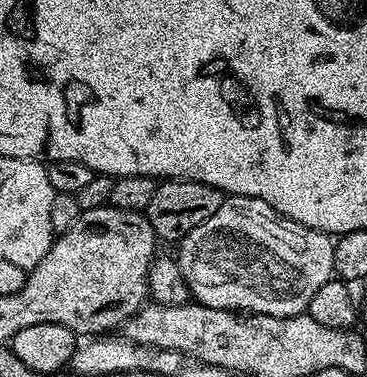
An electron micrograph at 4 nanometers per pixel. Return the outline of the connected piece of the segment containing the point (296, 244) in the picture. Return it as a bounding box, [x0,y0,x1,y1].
[176,196,335,317]

